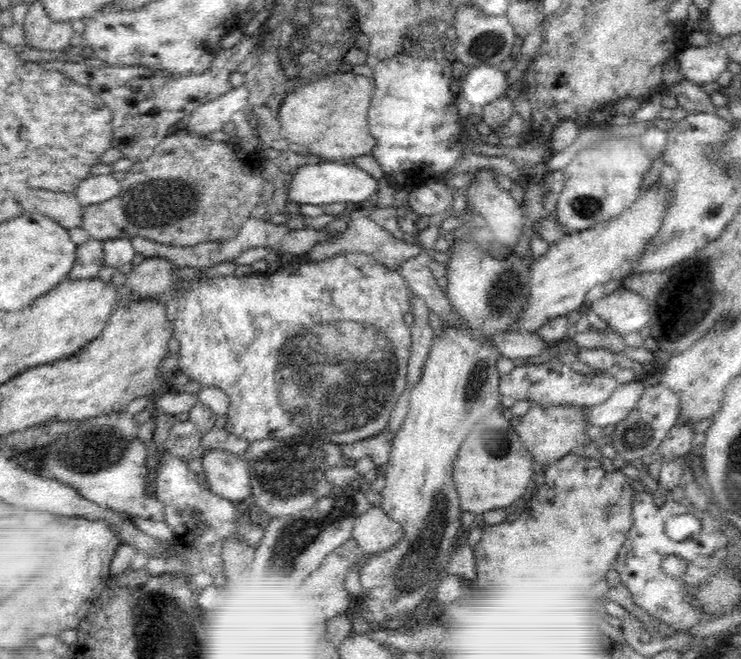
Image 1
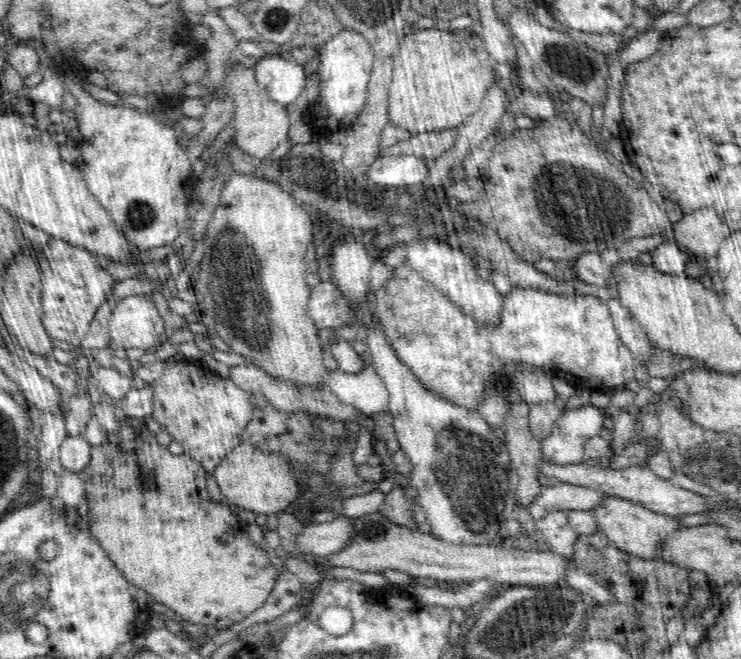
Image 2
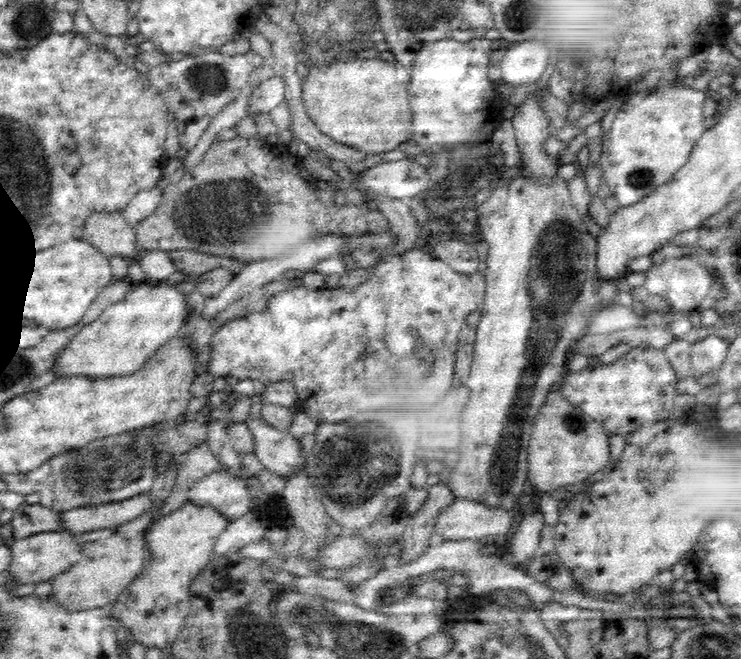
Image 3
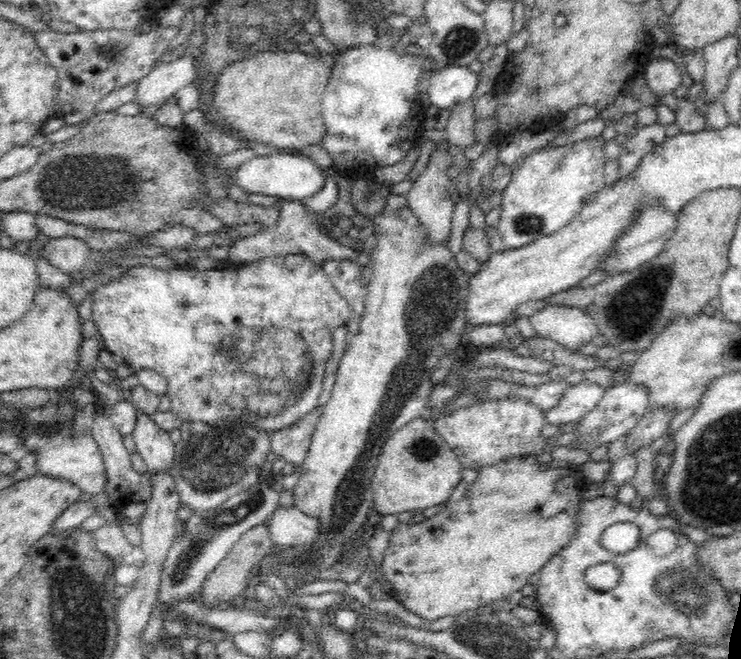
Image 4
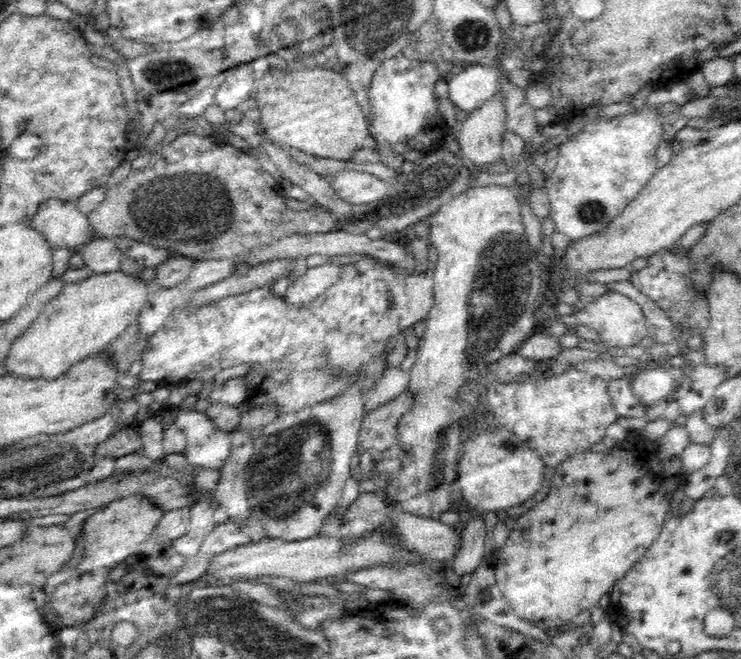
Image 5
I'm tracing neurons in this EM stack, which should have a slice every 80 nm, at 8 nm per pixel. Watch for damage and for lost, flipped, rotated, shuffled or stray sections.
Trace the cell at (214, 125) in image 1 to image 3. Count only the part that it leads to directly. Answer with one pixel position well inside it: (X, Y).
(270, 95)

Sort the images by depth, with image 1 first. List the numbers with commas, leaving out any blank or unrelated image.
1, 4, 3, 5, 2

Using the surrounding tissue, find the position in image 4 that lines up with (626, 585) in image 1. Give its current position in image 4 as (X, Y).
(547, 591)

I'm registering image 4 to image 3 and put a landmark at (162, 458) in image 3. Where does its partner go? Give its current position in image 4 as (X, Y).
(43, 422)

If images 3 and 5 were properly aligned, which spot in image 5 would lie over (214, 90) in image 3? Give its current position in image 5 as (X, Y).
(175, 87)

